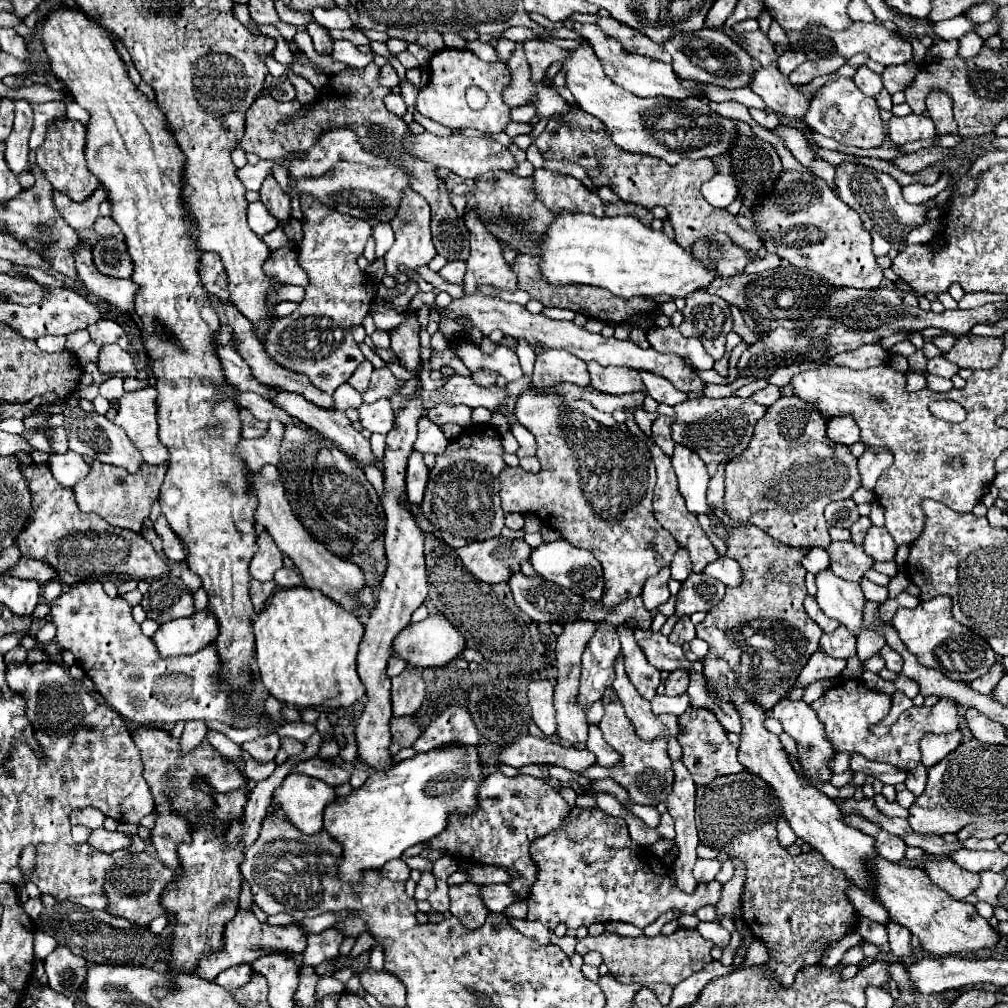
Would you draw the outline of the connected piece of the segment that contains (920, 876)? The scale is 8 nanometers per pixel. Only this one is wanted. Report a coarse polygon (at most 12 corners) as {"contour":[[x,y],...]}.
{"contour":[[877,857],[875,893],[931,955],[999,933],[925,871]]}

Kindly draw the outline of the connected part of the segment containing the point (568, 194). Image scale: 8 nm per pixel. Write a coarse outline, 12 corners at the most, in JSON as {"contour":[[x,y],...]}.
{"contour":[[535,169],[537,197],[555,213],[605,215],[575,177]]}

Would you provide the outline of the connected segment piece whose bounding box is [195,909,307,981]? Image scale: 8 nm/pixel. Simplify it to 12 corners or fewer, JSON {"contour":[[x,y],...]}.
{"contour":[[239,909],[223,933],[223,949],[195,973],[213,981],[221,971],[275,951],[303,953],[299,923],[261,923]]}

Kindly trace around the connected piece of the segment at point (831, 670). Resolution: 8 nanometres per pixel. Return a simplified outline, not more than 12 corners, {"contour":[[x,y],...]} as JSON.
{"contour":[[817,651],[797,677],[807,687],[819,679],[835,679],[845,659]]}

